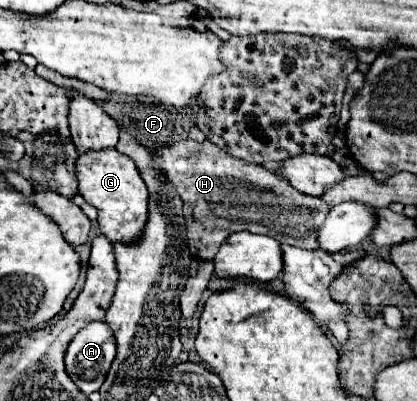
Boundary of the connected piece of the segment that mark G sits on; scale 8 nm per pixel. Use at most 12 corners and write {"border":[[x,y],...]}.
{"border":[[115,148],[77,158],[79,194],[113,244],[139,242],[149,192]]}

